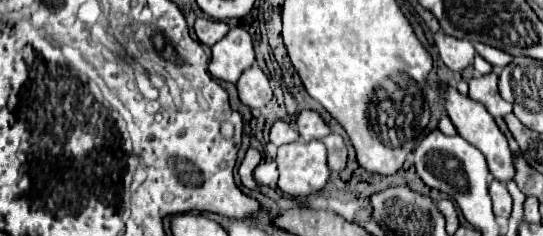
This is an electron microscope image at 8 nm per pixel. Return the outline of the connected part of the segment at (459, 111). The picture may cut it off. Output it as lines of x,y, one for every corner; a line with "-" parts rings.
448,88
444,92
444,98
446,98
446,112
452,120
452,124
456,126
458,134
466,140
466,142
472,142
472,146
476,146
484,156
486,156
486,162
488,162
488,168
490,168
490,174
500,180
500,182
510,182
514,180
514,174
516,174
516,168
514,168
514,162
512,162
512,150
508,146
508,140
506,136
502,134
502,130
498,128
498,124
494,122
494,118
488,114
488,110
484,106
480,106
478,102
470,100
468,96
462,96
458,94
456,88

